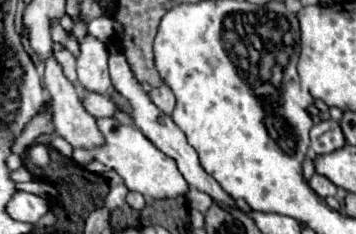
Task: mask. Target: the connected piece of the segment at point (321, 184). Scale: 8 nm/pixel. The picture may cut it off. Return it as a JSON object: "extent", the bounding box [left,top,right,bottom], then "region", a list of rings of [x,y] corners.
{"extent":[310,174,336,198],"region":[[[314,174],[312,178],[310,178],[310,186],[322,196],[322,198],[326,198],[326,196],[334,196],[336,194],[336,186],[326,178],[326,176],[322,176],[322,174]]]}

